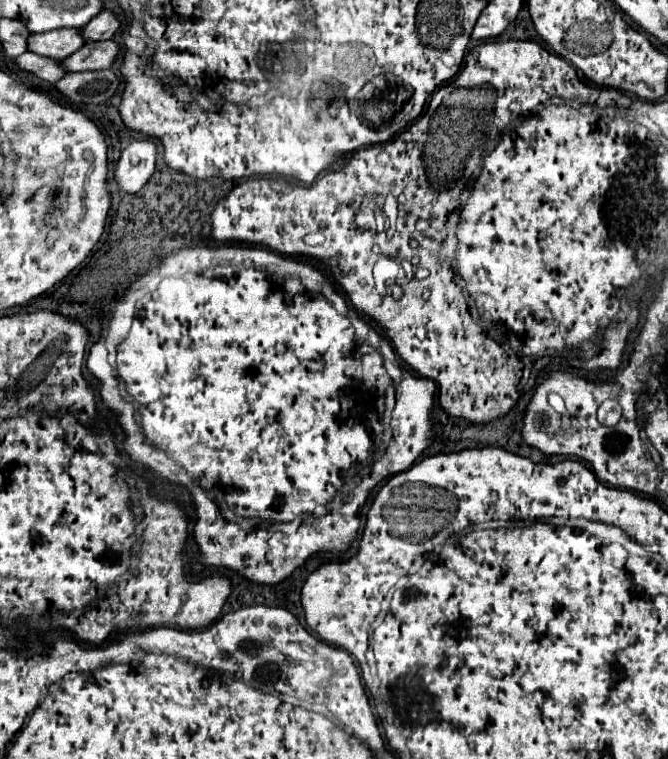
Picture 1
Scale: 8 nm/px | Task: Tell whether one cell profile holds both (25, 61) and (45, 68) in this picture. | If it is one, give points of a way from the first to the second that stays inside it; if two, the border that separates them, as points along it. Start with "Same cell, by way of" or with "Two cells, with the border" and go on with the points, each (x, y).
Same cell, by way of (48, 66)

